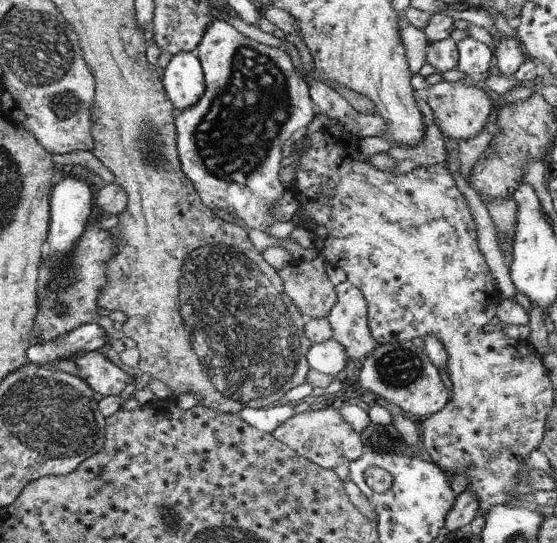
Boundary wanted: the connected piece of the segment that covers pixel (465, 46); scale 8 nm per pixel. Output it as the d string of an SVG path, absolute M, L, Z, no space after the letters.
M471 37L457 43L459 61L457 69L471 78L483 78L491 67L493 49Z

